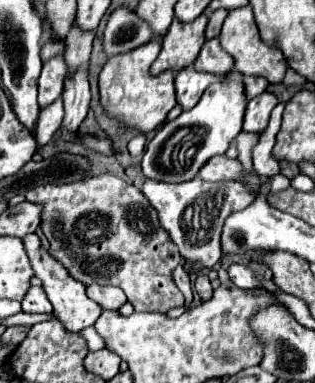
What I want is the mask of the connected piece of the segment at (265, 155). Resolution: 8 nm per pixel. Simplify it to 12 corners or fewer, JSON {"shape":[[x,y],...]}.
{"shape":[[278,103],[254,147],[252,161],[260,177],[280,173],[272,157],[286,103]]}

